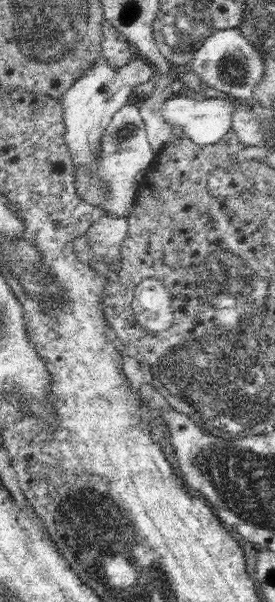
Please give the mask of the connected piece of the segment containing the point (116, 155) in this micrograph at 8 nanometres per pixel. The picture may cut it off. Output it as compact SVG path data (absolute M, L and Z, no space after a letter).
M126 104L114 113L100 139L100 155L96 161L96 172L100 180L109 189L109 199L100 205L100 210L118 217L132 216L134 201L140 191L139 180L142 174L151 167L156 155L150 146L143 117L136 104Z

